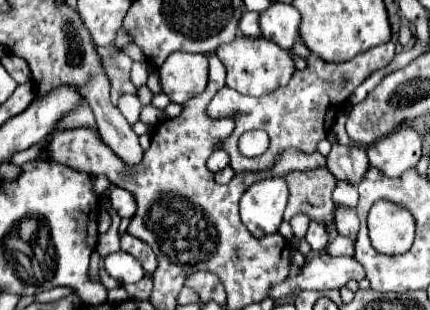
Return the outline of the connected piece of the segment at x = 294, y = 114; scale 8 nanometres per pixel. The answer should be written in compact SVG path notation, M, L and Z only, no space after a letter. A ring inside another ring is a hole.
M389 40L381 46L373 46L361 54L357 54L353 60L349 62L341 62L341 64L333 64L333 62L325 62L319 56L311 54L305 58L307 68L305 70L295 70L289 84L275 90L273 94L261 96L261 98L251 98L251 96L243 96L237 94L231 88L221 88L213 100L209 102L207 114L209 118L221 118L221 116L229 116L229 114L237 114L237 128L233 130L233 134L229 138L225 138L223 142L219 142L219 150L225 150L229 154L229 166L235 170L235 174L241 172L263 172L263 170L271 170L277 162L277 158L293 148L299 150L303 154L313 154L317 150L317 144L321 140L327 138L327 134L331 132L331 126L337 118L337 114L345 108L347 98L353 94L353 90L367 80L373 72L385 68L393 56L395 56L397 44L395 40ZM249 130L265 130L269 134L269 148L265 154L257 156L257 158L247 158L239 152L237 142L239 136L243 132Z

